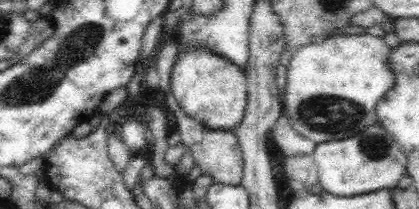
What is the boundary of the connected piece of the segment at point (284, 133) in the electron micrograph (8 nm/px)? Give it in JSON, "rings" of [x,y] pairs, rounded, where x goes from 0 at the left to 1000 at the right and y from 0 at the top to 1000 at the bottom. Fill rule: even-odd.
{"rings":[[[683,545],[668,550],[649,608],[649,665],[678,746],[711,737],[745,737],[754,703],[747,675],[721,660],[706,641]]]}

